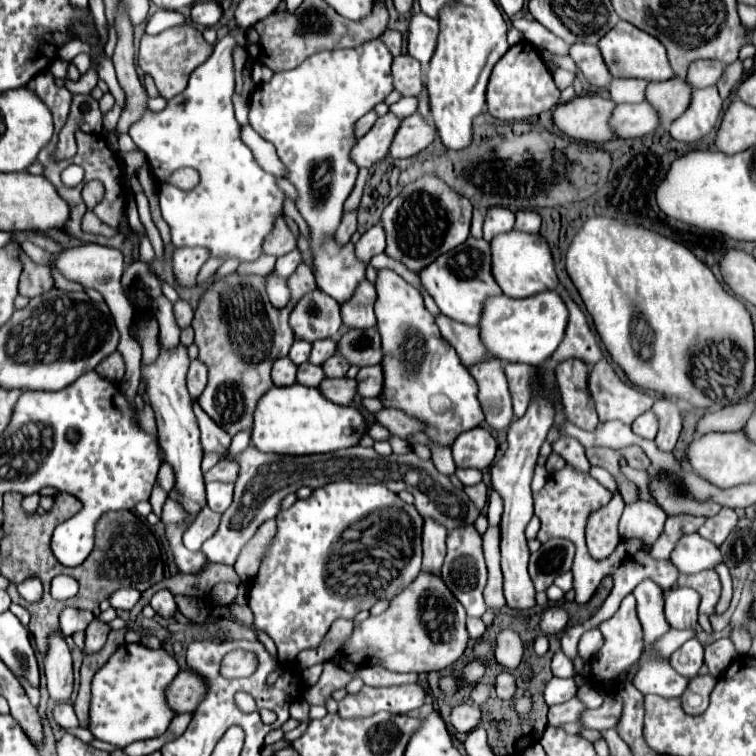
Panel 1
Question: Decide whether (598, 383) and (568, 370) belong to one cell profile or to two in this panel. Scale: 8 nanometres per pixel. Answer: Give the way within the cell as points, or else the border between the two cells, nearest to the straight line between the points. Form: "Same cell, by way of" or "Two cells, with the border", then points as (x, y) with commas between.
Two cells, with the border (591, 367), (590, 375), (588, 378), (588, 388), (590, 389), (592, 400), (595, 401), (596, 412), (598, 413), (600, 423)

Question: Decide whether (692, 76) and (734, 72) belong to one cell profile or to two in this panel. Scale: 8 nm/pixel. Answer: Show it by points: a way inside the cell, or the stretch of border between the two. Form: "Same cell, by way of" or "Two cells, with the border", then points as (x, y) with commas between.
Two cells, with the border (717, 86), (717, 83), (720, 81), (720, 78), (723, 77), (726, 64)

